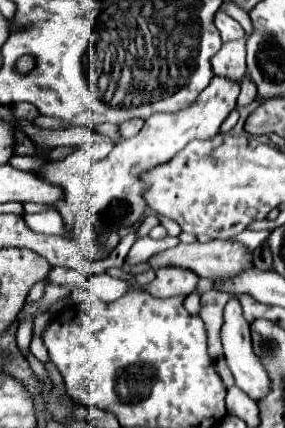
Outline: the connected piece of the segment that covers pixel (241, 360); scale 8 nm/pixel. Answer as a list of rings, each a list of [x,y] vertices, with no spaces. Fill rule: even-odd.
[[[230,300],[224,306],[224,322],[222,322],[222,328],[220,328],[220,336],[222,336],[222,344],[224,344],[224,358],[226,358],[226,364],[228,364],[230,372],[236,378],[236,386],[242,392],[246,392],[252,400],[264,398],[264,394],[268,394],[268,374],[264,372],[260,360],[256,360],[256,356],[252,352],[248,322],[242,314],[242,308],[240,308],[238,300]]]

